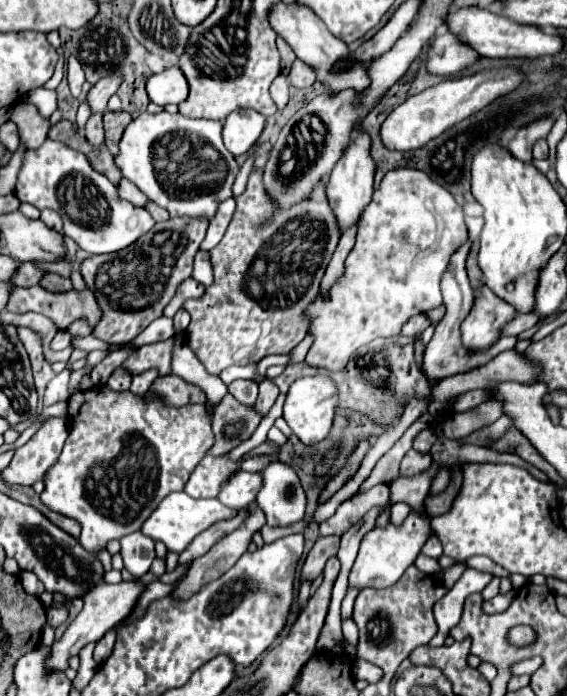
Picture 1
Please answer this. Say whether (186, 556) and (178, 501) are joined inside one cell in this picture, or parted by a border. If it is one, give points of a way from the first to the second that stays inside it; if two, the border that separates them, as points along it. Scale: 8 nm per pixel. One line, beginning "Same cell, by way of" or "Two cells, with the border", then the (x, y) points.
Two cells, with the border (179, 554), (198, 535), (201, 535), (201, 532), (222, 521), (233, 519), (239, 515), (240, 511)

